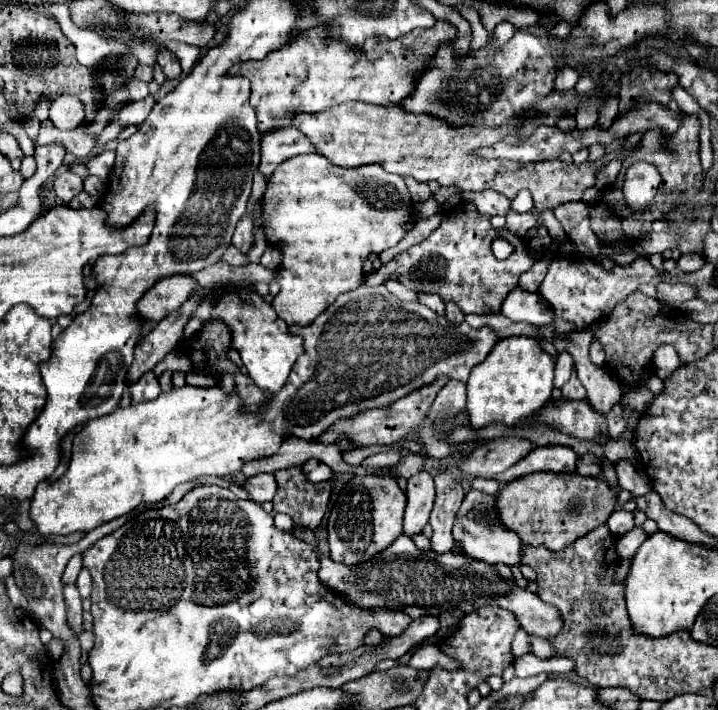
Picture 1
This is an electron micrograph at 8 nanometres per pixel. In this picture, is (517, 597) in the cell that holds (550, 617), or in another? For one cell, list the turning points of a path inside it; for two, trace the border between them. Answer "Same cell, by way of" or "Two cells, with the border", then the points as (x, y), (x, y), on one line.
Same cell, by way of (534, 604)

